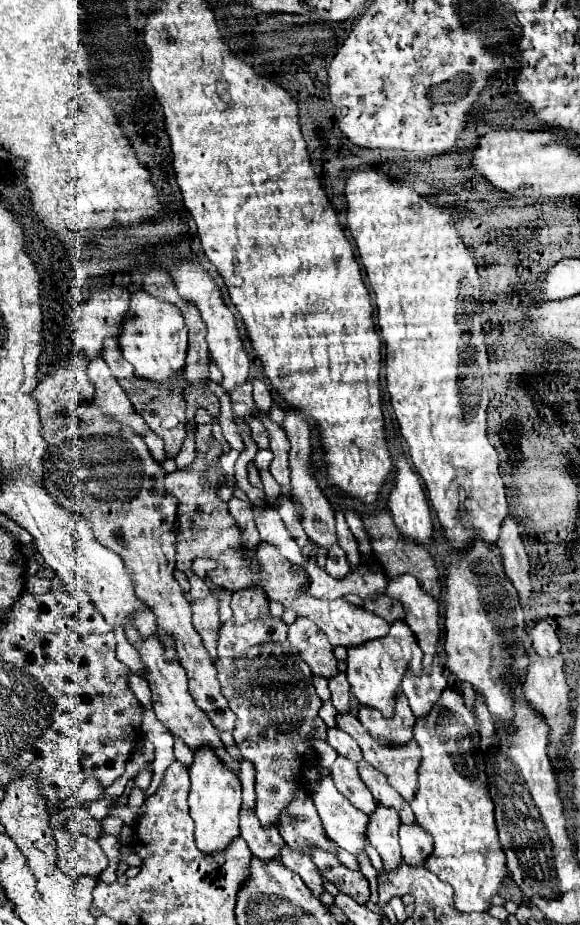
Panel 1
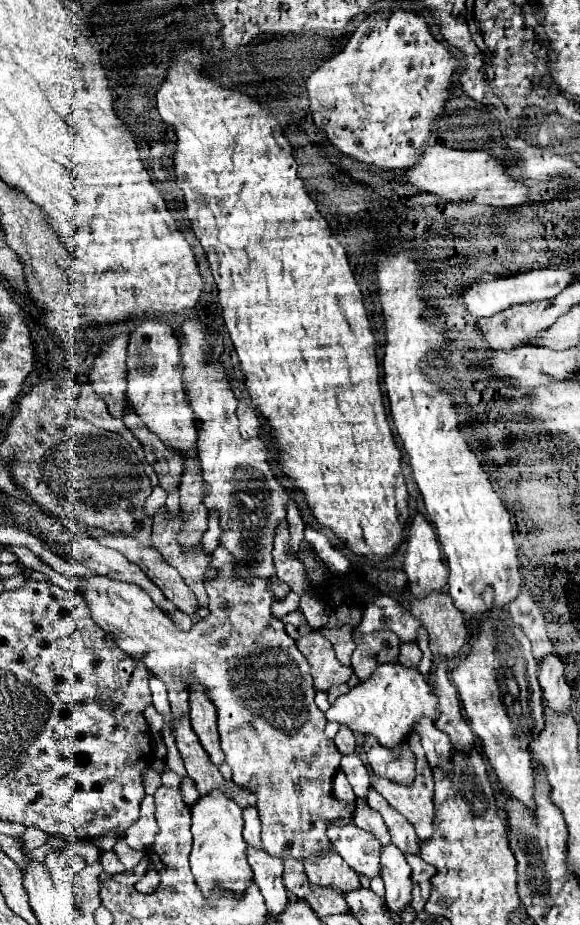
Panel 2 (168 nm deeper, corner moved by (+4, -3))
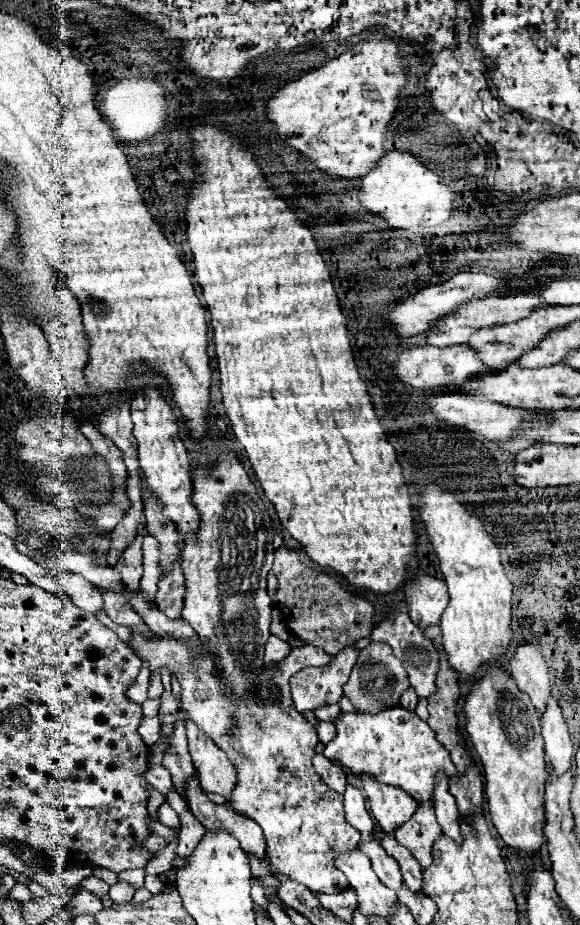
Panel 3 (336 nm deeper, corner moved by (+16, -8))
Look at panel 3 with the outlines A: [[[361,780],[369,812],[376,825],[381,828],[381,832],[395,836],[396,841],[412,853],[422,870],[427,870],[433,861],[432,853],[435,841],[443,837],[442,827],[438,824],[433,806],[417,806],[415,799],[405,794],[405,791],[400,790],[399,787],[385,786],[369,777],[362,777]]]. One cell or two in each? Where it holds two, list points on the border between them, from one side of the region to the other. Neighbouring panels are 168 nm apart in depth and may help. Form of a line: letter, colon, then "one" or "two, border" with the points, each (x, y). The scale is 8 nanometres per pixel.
A: two, border (418, 806), (414, 814), (394, 833), (395, 835)

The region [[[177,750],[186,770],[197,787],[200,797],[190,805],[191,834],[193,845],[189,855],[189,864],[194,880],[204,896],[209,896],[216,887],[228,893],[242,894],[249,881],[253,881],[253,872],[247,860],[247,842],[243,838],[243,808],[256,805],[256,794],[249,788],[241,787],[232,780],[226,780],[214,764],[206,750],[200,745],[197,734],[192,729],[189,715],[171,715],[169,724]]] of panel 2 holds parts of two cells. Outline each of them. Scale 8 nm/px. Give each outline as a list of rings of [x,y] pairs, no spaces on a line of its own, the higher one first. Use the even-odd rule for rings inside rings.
[[[171,715],[171,721],[169,724],[171,729],[171,735],[174,737],[177,750],[179,751],[180,756],[186,770],[187,775],[190,775],[197,787],[197,792],[201,795],[209,794],[214,790],[220,790],[224,792],[231,800],[235,800],[239,806],[242,808],[246,806],[255,806],[256,805],[256,794],[252,793],[252,790],[249,788],[241,787],[235,784],[232,780],[226,780],[224,776],[218,770],[219,768],[214,764],[209,755],[206,753],[206,750],[200,745],[198,741],[197,734],[194,733],[192,729],[189,715]]]
[[[214,790],[200,795],[190,805],[191,834],[193,845],[189,855],[189,864],[194,880],[204,896],[209,896],[216,887],[228,893],[242,894],[249,881],[253,881],[253,872],[247,860],[247,842],[243,838],[243,808],[227,794]]]

